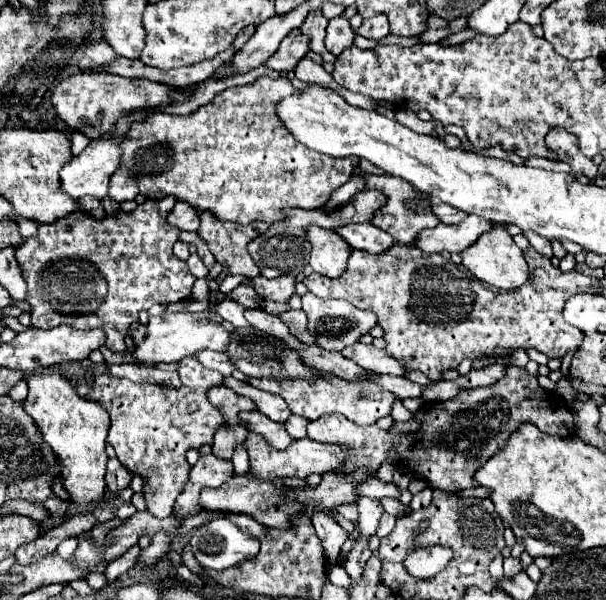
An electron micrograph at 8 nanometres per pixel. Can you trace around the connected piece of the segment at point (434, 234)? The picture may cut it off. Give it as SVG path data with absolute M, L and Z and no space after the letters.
M467 215L461 223L455 225L439 223L435 229L423 229L413 247L419 247L423 253L461 253L489 229L491 221L477 215Z

